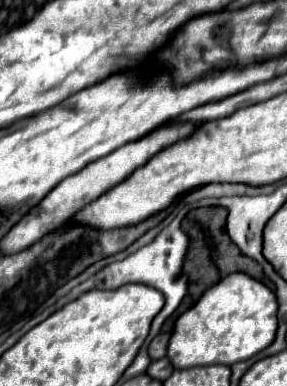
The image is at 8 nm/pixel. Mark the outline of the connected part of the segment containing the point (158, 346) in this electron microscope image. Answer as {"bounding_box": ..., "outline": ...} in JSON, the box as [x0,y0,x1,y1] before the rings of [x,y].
{"bounding_box":[149,332,171,360],"outline":[[[161,332],[155,340],[151,340],[151,344],[149,344],[149,356],[151,356],[151,360],[161,360],[161,358],[165,358],[165,354],[167,354],[167,344],[169,344],[169,336],[171,336],[171,334]]]}

